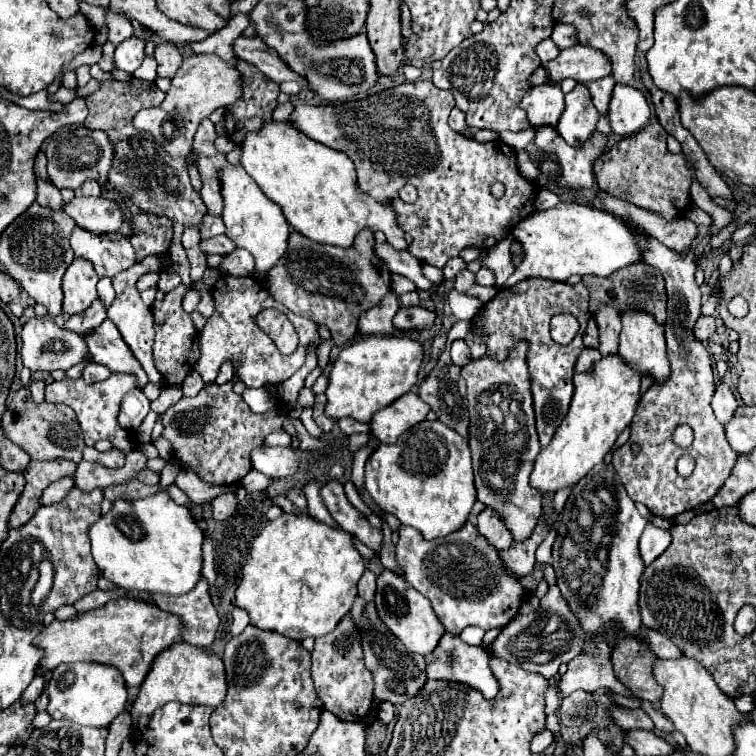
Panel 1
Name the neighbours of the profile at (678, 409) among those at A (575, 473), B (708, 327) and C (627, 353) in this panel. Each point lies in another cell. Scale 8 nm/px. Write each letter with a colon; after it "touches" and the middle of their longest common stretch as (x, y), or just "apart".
A: touches (635, 413)
B: touches (695, 335)
C: touches (666, 356)

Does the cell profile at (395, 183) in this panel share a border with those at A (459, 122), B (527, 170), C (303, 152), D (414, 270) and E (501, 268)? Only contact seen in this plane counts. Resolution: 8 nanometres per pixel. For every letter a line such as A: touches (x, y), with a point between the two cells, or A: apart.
A: touches (449, 123)
B: touches (520, 172)
C: touches (354, 169)
D: touches (415, 256)
E: touches (498, 242)

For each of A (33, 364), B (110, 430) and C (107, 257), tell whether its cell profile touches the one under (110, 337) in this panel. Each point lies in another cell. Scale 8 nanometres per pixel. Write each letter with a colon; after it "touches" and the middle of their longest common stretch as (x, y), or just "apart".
A: touches (88, 349)
B: touches (128, 372)
C: apart

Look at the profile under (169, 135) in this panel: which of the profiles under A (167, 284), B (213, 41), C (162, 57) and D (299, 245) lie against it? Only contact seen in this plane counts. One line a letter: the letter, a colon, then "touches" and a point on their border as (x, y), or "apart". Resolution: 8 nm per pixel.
A: apart
B: touches (215, 56)
C: touches (177, 69)
D: apart

